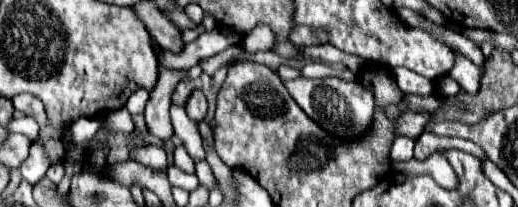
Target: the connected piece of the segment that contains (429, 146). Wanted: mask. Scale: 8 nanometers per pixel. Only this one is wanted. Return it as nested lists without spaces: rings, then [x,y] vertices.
[[[421,133],[421,137],[415,143],[415,159],[427,159],[435,149],[463,149],[479,159],[487,159],[485,151],[481,151],[481,147],[473,145],[471,141],[463,141],[457,137],[439,137],[439,135],[431,135],[431,133]]]

